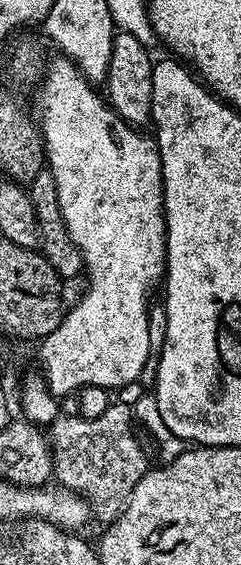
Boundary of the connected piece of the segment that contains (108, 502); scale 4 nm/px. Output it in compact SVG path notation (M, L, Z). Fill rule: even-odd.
M127 404L112 405L89 421L60 415L50 426L53 478L63 488L83 497L95 520L97 517L103 523L111 523L120 516L128 496L150 468L132 427L133 410Z

